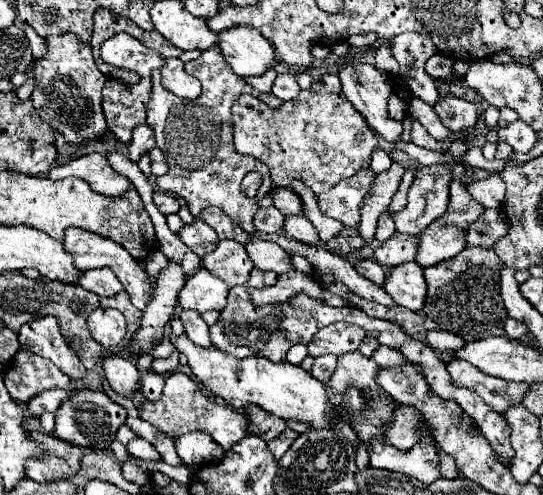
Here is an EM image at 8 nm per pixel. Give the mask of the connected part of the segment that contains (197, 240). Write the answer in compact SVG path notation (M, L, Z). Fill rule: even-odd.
M194 218L192 224L186 224L180 232L180 238L188 248L192 248L198 256L206 256L216 250L218 234L212 226L208 226L202 218Z

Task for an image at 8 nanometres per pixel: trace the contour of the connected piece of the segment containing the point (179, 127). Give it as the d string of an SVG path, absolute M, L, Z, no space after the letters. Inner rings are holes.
M218 46L204 50L196 60L188 62L186 72L202 82L202 94L196 100L174 96L160 84L160 70L152 72L152 96L148 102L146 122L154 128L156 146L166 152L164 156L170 166L164 176L156 178L156 184L160 190L186 200L194 216L198 216L208 206L216 206L224 210L244 232L254 234L256 226L252 220L260 210L260 198L264 198L264 194L272 190L272 180L270 170L268 166L264 166L264 162L256 160L254 156L236 152L232 142L234 126L230 108L240 94L252 94L256 98L262 98L262 94L258 90L252 90L252 86L244 78L232 74ZM252 170L262 174L262 186L256 198L246 198L246 194L242 194L240 190L240 182Z

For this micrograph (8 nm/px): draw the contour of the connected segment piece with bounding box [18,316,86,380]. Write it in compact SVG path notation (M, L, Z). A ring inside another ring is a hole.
M44 316L40 320L32 320L20 328L18 340L24 342L34 354L52 360L64 374L78 380L86 374L84 364L74 354L74 350L64 342L60 332L60 324L54 316Z

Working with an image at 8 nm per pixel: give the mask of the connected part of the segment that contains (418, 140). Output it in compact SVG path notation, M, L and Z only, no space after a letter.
M418 120L412 122L410 134L412 134L412 142L414 142L416 146L424 146L424 148L430 148L430 150L436 150L436 152L446 152L448 146L450 146L450 142L452 142L452 138L456 138L456 134L452 134L448 140L436 142L436 140L426 132L426 128L424 128Z

